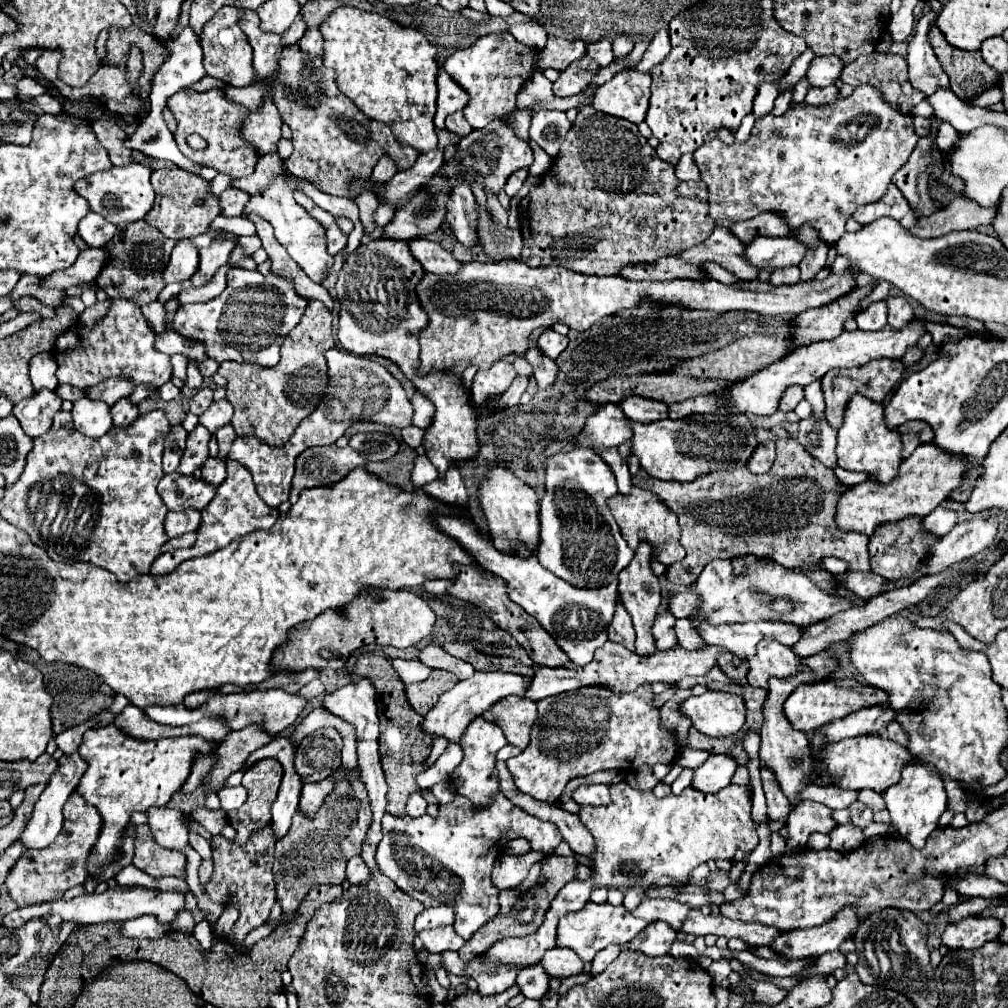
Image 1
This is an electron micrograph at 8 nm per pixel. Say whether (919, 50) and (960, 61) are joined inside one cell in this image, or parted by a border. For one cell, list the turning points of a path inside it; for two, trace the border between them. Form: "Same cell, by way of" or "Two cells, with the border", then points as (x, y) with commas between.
Two cells, with the border (935, 24), (931, 25), (926, 38), (929, 45), (933, 48), (937, 59), (941, 62), (943, 71), (949, 76), (950, 89)

